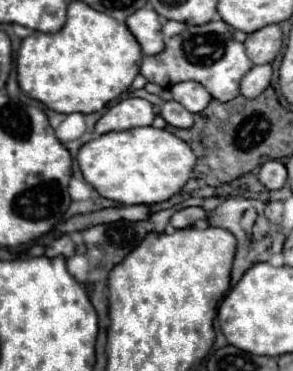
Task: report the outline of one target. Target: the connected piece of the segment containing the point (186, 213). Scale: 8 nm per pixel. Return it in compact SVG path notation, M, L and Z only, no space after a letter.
M182 208L182 210L172 214L170 226L172 228L186 228L186 226L192 226L192 224L204 220L204 218L206 218L206 210L204 208Z

